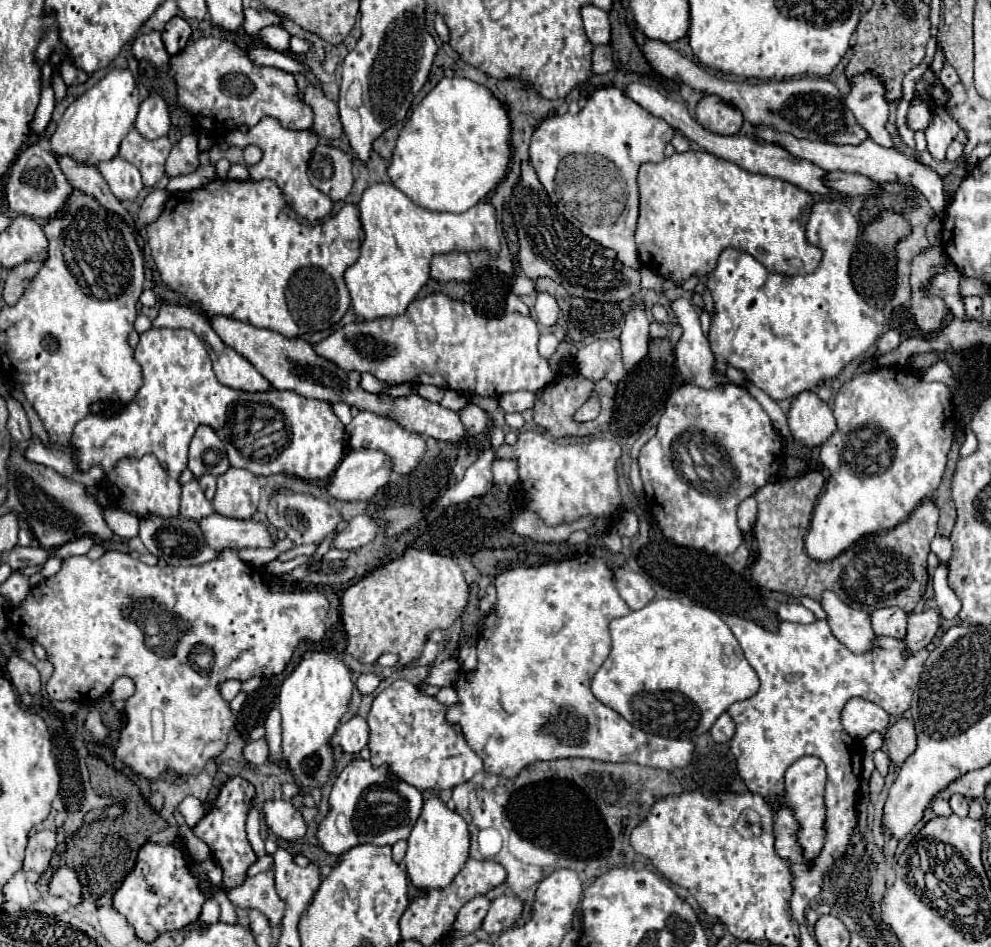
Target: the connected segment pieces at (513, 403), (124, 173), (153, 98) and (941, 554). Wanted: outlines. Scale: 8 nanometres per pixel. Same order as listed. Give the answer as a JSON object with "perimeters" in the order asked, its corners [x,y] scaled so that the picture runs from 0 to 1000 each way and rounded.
{"perimeters":[[[[515,414],[515,416],[503,420],[509,435],[535,433],[539,429],[539,422],[543,422],[543,414]]],[[[121,165],[109,171],[101,171],[99,180],[119,211],[137,211],[139,203],[145,199],[139,177]]],[[[151,99],[143,110],[137,122],[135,135],[149,148],[168,144],[172,137],[172,118],[161,99]]],[[[947,564],[947,566],[942,567],[942,572],[940,572],[940,583],[947,587],[949,596],[955,596],[959,591],[959,583],[961,583],[959,570]]]]}

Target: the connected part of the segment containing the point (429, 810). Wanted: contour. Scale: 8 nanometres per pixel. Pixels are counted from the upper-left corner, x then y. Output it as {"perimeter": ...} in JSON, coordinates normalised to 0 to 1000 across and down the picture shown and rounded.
{"perimeter":[[[436,841],[428,847],[426,860],[412,885],[412,900],[408,904],[408,912],[414,931],[424,940],[450,938],[458,929],[458,925],[468,917],[472,908],[472,895],[474,879],[468,864],[462,857],[452,855],[444,843]]]}

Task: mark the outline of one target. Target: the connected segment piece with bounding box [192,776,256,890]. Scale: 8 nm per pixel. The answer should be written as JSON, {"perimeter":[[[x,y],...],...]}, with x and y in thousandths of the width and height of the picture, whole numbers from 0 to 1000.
{"perimeter":[[[242,819],[234,820],[222,832],[214,855],[210,860],[206,860],[206,864],[194,874],[196,881],[210,891],[212,900],[219,910],[224,912],[224,919],[226,919],[224,936],[228,940],[244,933],[248,929],[248,919],[258,908],[258,902],[252,895],[252,889],[248,885],[248,876],[246,876],[250,855],[258,849],[256,843],[258,843],[258,832],[250,824],[246,824]]]}

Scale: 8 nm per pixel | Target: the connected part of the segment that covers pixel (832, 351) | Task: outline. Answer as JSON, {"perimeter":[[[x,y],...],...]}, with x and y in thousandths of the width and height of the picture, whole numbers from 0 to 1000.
{"perimeter":[[[825,211],[819,218],[817,232],[813,237],[815,256],[831,264],[829,277],[823,287],[813,291],[791,291],[773,287],[771,281],[759,272],[755,266],[745,262],[733,262],[723,285],[714,291],[714,304],[720,315],[720,334],[716,344],[716,365],[723,376],[725,391],[731,393],[733,384],[739,384],[745,391],[751,391],[755,401],[769,410],[777,420],[791,422],[801,420],[811,412],[821,412],[827,405],[840,401],[848,391],[870,376],[890,353],[892,332],[876,323],[858,296],[858,272],[864,260],[866,234],[858,226],[856,218],[850,211]]]}

